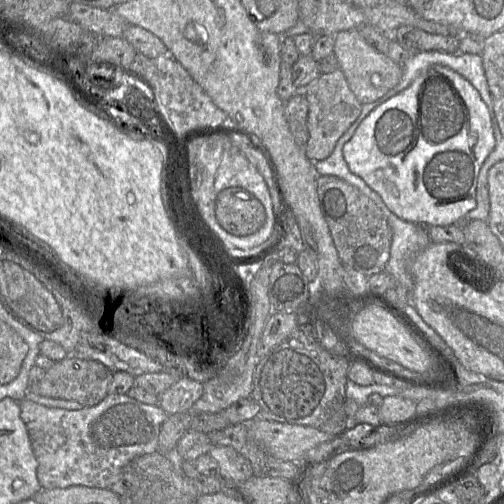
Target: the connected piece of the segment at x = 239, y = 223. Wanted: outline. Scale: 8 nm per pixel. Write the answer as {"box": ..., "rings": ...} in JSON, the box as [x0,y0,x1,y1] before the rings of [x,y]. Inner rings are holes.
{"box":[215,187,266,236],"rings":[[[241,187],[225,188],[218,193],[215,215],[220,226],[234,236],[251,235],[266,220],[262,203]]]}

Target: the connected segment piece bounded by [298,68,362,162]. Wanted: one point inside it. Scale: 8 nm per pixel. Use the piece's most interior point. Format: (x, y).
(332, 107)

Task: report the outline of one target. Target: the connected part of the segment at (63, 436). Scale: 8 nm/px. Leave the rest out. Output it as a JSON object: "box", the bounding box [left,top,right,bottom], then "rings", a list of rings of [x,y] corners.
{"box":[19,394,168,489],"rings":[[[108,394],[98,404],[80,410],[46,407],[28,399],[19,403],[20,416],[26,425],[37,459],[36,473],[42,489],[70,486],[110,488],[132,459],[158,450],[159,431],[168,416],[159,405],[144,404],[126,394]]]}

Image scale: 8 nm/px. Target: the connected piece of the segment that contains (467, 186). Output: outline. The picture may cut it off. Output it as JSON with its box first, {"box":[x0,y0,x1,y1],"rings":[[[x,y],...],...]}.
{"box":[343,65,495,226],"rings":[[[442,65],[425,69],[409,85],[385,103],[375,108],[362,121],[354,135],[343,147],[343,157],[350,171],[377,192],[387,208],[405,221],[429,226],[449,226],[459,223],[466,214],[476,207],[476,185],[478,174],[485,159],[495,147],[495,138],[488,108],[479,92],[460,74]]]}

